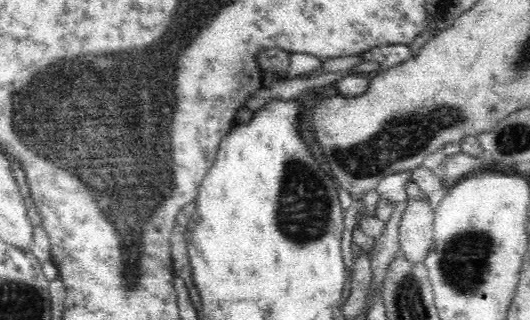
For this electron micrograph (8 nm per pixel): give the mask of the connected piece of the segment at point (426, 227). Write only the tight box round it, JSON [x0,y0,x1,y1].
[399,194,434,263]

